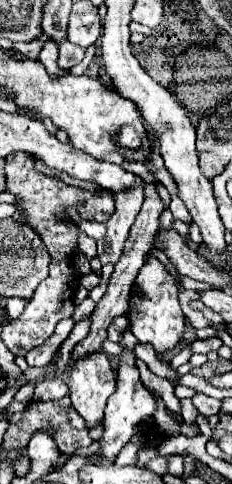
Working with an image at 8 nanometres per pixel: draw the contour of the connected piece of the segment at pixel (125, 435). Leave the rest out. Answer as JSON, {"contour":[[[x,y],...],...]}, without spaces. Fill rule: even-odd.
{"contour":[[[126,330],[124,338],[120,340],[120,344],[126,346],[124,354],[120,356],[120,366],[118,366],[118,374],[116,374],[116,392],[110,396],[108,404],[106,404],[106,412],[104,412],[104,434],[102,434],[102,448],[100,454],[104,456],[104,466],[112,464],[116,454],[124,448],[124,444],[138,432],[136,424],[142,422],[146,416],[152,416],[158,408],[154,396],[144,388],[144,384],[140,382],[140,374],[136,368],[136,356],[132,354],[134,346],[136,346],[136,338],[130,330]]]}

